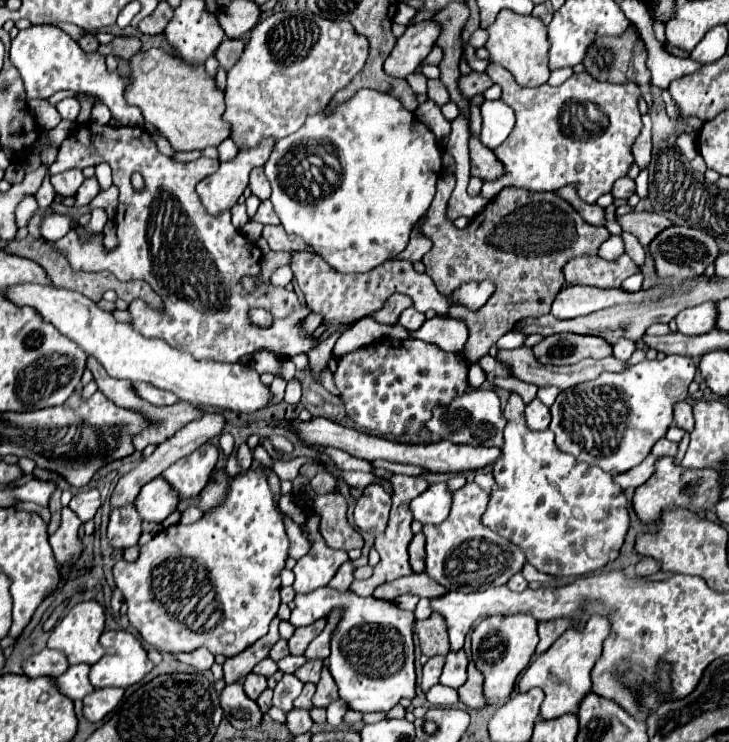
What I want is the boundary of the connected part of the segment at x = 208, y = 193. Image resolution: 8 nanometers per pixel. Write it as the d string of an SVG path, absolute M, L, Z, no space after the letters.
M266 138L254 148L240 146L238 154L232 160L222 162L216 174L204 178L196 188L204 208L210 214L220 214L222 210L232 208L244 194L252 168L264 166L272 152L272 146L274 138Z

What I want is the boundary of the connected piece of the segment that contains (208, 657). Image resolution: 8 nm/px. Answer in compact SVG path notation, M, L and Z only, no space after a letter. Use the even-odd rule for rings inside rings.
M198 648L198 650L190 652L190 654L174 654L174 656L176 656L180 662L190 664L190 666L194 666L194 668L200 670L200 672L210 670L210 666L214 664L214 656L212 656L206 648Z

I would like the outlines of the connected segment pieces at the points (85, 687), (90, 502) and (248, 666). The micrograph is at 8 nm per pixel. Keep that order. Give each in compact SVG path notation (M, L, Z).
M70 666L62 676L54 678L60 694L68 696L70 700L80 700L84 698L84 694L90 694L94 688L88 682L88 670L90 666Z
M90 488L90 490L80 490L72 500L70 500L70 510L82 520L82 522L88 522L94 518L96 510L100 508L100 494L96 488Z
M274 618L272 626L270 626L270 632L260 638L260 642L252 644L248 650L240 652L238 656L232 656L232 658L226 658L224 662L224 680L226 684L234 684L238 682L238 678L244 678L260 660L264 660L268 656L268 650L280 640L278 636L278 618Z

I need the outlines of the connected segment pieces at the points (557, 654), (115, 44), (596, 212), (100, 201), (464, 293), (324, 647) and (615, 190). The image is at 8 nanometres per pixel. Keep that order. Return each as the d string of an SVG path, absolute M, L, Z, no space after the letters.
M590 618L584 630L566 630L544 654L540 654L532 664L526 668L518 682L518 692L528 692L530 688L544 690L544 702L540 706L540 720L554 720L564 714L576 714L580 702L590 692L590 672L596 660L600 658L602 642L610 634L608 622L604 618Z
M117 36L109 44L101 44L98 52L104 56L113 54L128 61L140 51L141 45L140 39L136 37Z
M566 186L564 190L558 190L558 196L566 198L566 202L570 202L574 206L574 210L580 212L580 216L592 224L592 226L600 226L604 224L604 210L598 206L598 204L586 204L578 194L576 190L572 190L572 186Z
M112 185L108 190L100 192L94 198L94 202L90 202L90 208L103 208L107 213L108 220L112 220L116 215L118 196L118 188Z
M293 252L290 268L294 273L294 278L304 292L306 304L312 312L322 314L324 316L324 324L334 326L334 324L352 324L356 320L362 320L366 316L372 316L374 312L382 310L384 302L394 294L406 294L414 300L414 306L418 312L428 312L434 310L438 316L448 314L448 308L452 304L460 304L472 312L480 310L488 298L494 294L496 286L490 280L482 280L482 282L466 282L462 286L458 286L450 298L444 298L442 294L438 294L434 282L428 276L420 276L416 274L416 270L412 268L412 262L402 262L402 260L388 260L382 266L378 266L376 270L370 270L366 274L340 274L336 272L332 266L328 266L328 262L324 262L318 254L310 254L310 252Z
M332 612L330 618L328 618L328 624L326 624L324 630L309 644L304 655L307 660L322 659L325 660L330 655L330 642L332 638L332 632L336 628L336 622L338 622L338 616L340 612Z
M628 176L616 180L614 186L612 186L612 196L614 196L614 198L624 198L624 200L628 200L634 192L636 192L636 184L634 184L634 180L628 178Z

